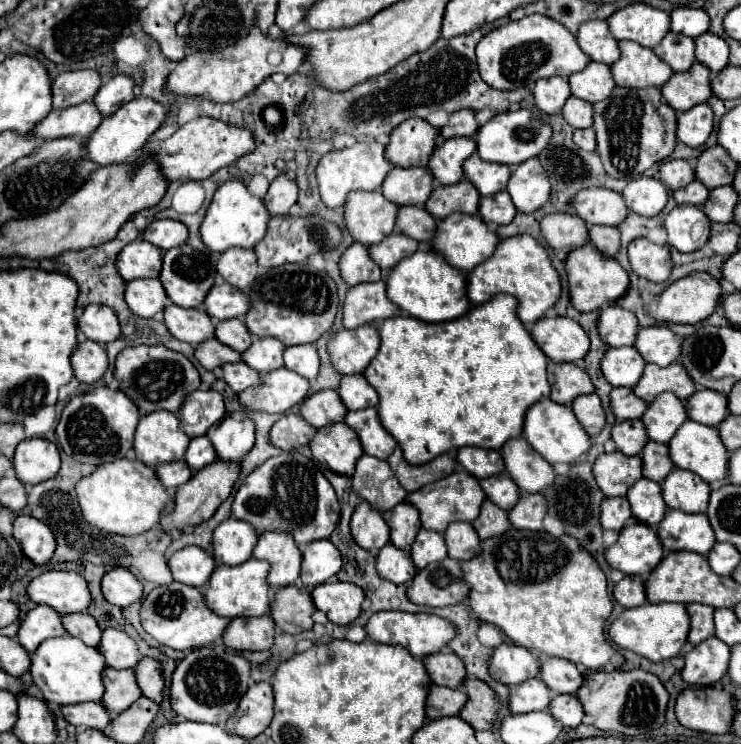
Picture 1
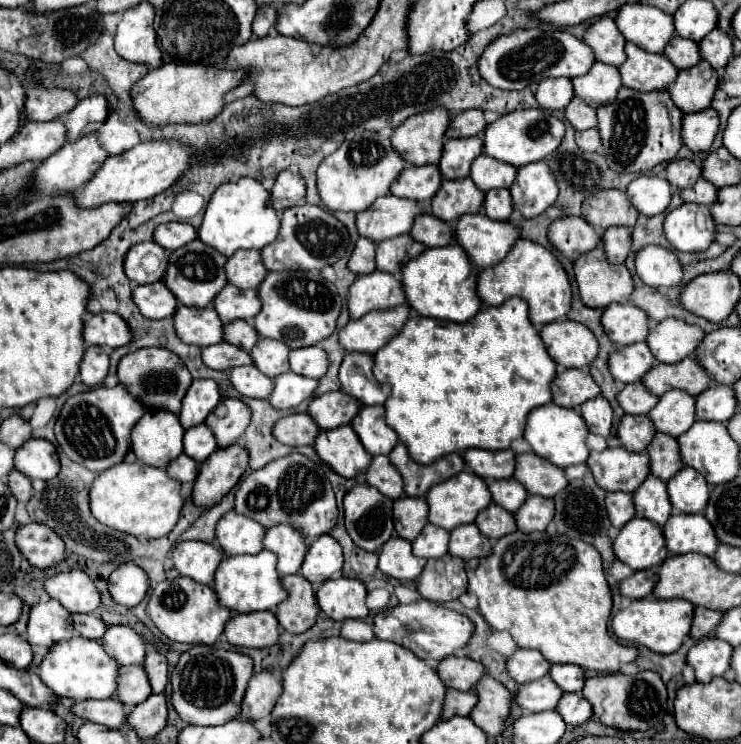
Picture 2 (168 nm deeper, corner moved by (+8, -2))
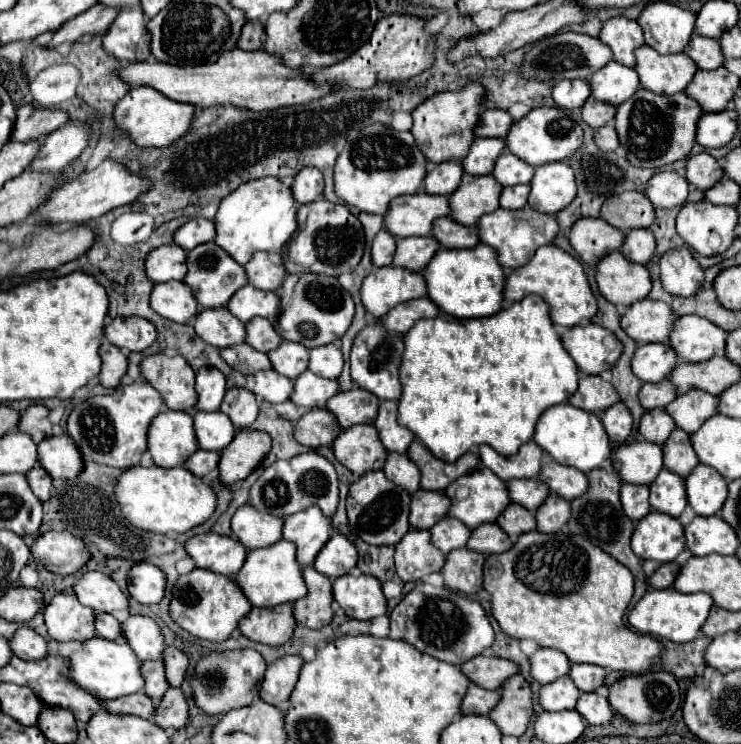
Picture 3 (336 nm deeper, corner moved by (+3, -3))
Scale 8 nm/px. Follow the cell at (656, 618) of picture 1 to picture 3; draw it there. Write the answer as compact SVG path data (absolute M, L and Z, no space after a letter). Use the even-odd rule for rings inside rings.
M648 589L644 597L628 613L628 623L638 633L644 633L656 639L666 639L672 643L686 643L686 641L692 641L700 633L700 627L704 625L712 605L714 605L712 597L706 593L684 595L674 589L656 589L656 591Z

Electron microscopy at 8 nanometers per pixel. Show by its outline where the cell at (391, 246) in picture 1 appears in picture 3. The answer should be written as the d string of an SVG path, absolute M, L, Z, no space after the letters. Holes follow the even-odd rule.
M406 237L396 241L396 253L392 259L394 267L404 267L410 271L422 271L426 263L440 249L434 237Z

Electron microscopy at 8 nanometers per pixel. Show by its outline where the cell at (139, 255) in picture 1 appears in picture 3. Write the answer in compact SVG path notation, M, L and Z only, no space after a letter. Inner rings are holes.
M162 245L146 255L146 277L152 283L164 283L186 275L186 251L178 245Z

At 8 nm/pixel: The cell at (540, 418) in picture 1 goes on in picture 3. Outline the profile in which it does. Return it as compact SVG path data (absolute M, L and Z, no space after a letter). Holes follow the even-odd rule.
M570 403L554 405L542 413L542 417L538 419L538 425L536 425L534 441L546 453L550 453L558 463L570 465L570 467L576 467L582 471L592 471L610 457L610 441L608 441L608 435L604 431L604 425L598 419L598 415L582 411Z

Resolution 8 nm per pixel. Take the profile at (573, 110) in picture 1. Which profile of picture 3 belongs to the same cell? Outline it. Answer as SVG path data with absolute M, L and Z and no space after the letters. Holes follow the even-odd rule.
M588 97L588 101L582 107L582 121L588 123L592 129L598 129L598 127L610 123L614 119L614 113L616 113L614 105L598 103L598 101L594 101L594 97Z

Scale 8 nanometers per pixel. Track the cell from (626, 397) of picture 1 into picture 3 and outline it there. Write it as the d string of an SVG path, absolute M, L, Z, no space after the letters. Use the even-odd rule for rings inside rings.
M662 379L658 383L644 383L640 387L640 393L638 393L638 399L640 399L640 405L650 411L650 409L664 409L670 401L674 401L676 393L674 393L674 385L668 381L668 379Z

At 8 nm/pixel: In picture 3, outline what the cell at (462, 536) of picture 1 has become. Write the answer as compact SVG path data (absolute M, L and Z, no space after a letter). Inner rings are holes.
M482 523L472 531L466 549L482 555L492 555L492 553L504 553L506 549L510 549L510 545L512 539L496 523Z

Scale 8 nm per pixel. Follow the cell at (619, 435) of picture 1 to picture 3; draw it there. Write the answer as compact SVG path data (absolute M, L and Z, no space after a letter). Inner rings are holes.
M654 409L654 413L646 411L640 419L640 425L638 425L638 435L644 439L644 441L650 441L650 443L656 443L656 445L662 445L666 441L666 437L672 433L674 429L674 421L672 417L664 411L664 409Z

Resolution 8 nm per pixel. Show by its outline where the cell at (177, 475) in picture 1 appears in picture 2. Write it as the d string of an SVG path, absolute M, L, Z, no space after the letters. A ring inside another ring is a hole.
M181 454L179 458L175 458L167 466L167 474L173 476L173 478L177 478L177 480L181 480L183 484L185 482L193 482L197 478L197 474L199 474L199 464L197 464L197 460Z

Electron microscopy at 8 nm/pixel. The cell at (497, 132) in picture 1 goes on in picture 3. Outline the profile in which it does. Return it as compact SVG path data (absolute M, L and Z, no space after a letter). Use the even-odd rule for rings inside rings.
M558 107L532 109L524 119L512 123L506 135L506 149L524 163L538 167L550 161L562 161L570 157L582 145L582 127Z

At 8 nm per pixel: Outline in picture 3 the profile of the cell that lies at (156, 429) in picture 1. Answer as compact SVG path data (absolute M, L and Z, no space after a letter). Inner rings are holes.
M162 411L148 427L148 451L158 467L180 467L198 449L192 417L184 411Z

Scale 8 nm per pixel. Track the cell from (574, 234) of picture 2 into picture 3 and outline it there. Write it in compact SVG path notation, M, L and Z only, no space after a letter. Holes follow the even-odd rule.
M600 217L578 219L568 235L572 249L580 255L580 259L588 265L596 265L606 253L620 249L624 241L624 233L602 221Z

